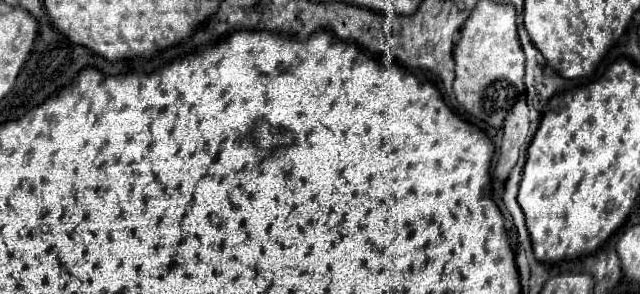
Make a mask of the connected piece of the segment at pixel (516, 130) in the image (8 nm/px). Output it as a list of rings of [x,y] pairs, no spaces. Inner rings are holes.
[[[520,98],[516,102],[516,106],[510,110],[510,114],[506,116],[506,120],[504,120],[502,150],[500,150],[500,158],[498,158],[496,170],[494,170],[498,180],[506,180],[510,170],[514,168],[514,164],[518,160],[520,146],[524,144],[526,134],[528,134],[528,126],[530,126],[528,106],[526,106],[526,100]]]

